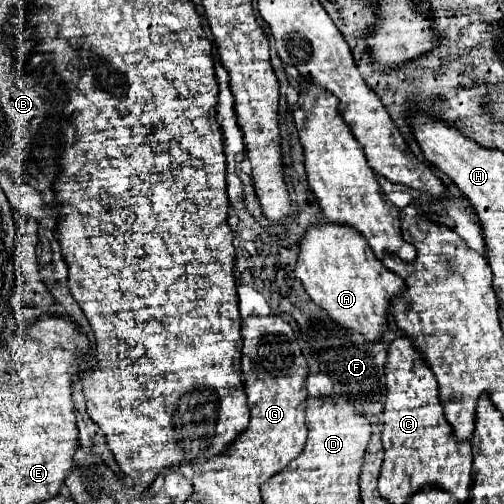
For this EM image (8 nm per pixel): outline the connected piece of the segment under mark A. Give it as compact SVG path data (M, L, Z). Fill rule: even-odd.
M317 223L307 229L295 267L295 277L303 283L311 301L319 305L341 327L377 343L387 325L391 299L405 291L405 281L375 259L367 241L351 227L337 223Z

